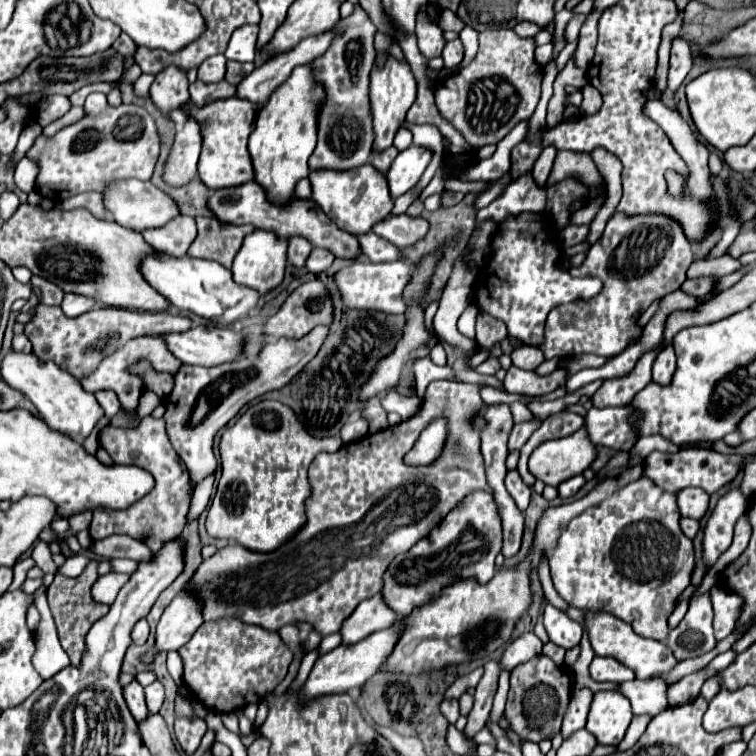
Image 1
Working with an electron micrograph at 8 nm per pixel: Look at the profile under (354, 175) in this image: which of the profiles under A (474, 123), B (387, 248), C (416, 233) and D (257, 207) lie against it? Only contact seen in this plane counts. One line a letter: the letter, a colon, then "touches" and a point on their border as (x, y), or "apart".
A: apart
B: touches (363, 233)
C: touches (379, 221)
D: touches (330, 219)

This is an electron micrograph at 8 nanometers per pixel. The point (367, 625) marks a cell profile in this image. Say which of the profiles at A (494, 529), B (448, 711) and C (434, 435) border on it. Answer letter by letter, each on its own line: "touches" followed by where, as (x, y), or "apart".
A: touches (389, 605)
B: apart
C: apart

